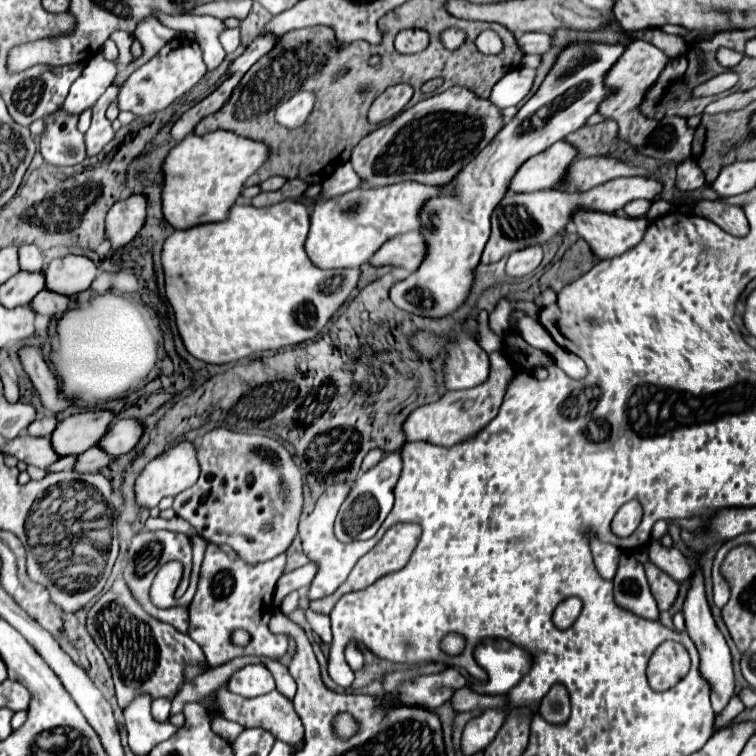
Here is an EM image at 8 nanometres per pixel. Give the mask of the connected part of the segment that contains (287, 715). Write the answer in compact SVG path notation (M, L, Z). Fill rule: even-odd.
M220 686L214 692L212 710L216 714L220 714L222 718L240 724L242 728L262 728L262 730L270 732L276 740L282 740L290 746L296 746L304 738L304 728L302 728L302 722L300 722L298 714L294 712L292 702L286 696L282 696L280 692L274 692L274 690L268 692L268 694L256 696L256 698L244 698L244 696L232 694L226 686Z

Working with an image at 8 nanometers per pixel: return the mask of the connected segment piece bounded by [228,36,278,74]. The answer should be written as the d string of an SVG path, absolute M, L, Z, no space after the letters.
M260 36L256 38L230 66L228 66L228 74L234 74L234 72L246 72L260 56L264 56L266 52L270 52L274 46L276 46L278 38L274 36Z

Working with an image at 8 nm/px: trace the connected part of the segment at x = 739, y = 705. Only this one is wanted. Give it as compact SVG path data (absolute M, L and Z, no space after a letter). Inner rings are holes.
M735 695L726 706L726 710L724 710L724 712L720 712L720 716L716 716L716 718L714 718L714 730L720 730L720 728L724 728L724 726L732 724L732 720L734 720L734 718L736 718L736 716L744 709L745 706L741 699L738 695Z

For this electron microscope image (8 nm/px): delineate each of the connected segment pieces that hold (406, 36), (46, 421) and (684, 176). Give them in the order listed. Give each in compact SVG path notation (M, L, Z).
M410 28L410 30L398 32L398 36L396 36L396 48L398 48L398 52L402 52L402 54L416 54L416 52L422 52L428 44L429 34L426 30Z
M50 414L50 416L44 416L42 420L34 420L34 424L30 424L28 426L28 434L30 436L44 436L44 438L48 438L50 436L50 432L54 432L54 428L56 428L56 418Z
M686 158L678 164L678 178L676 178L676 188L680 190L696 190L700 186L704 186L704 172L698 166L698 162L694 158Z

